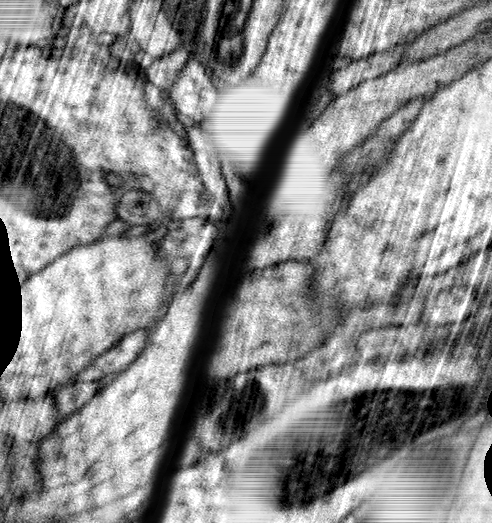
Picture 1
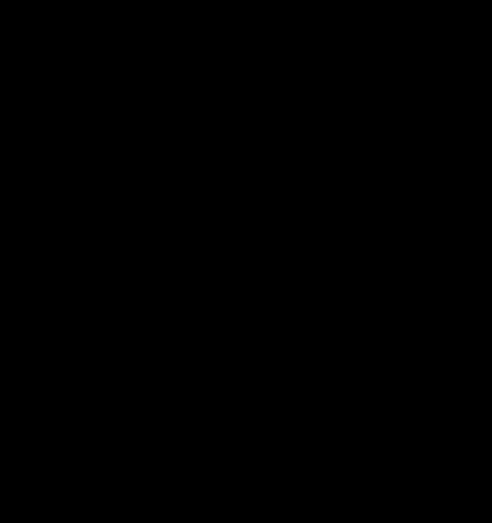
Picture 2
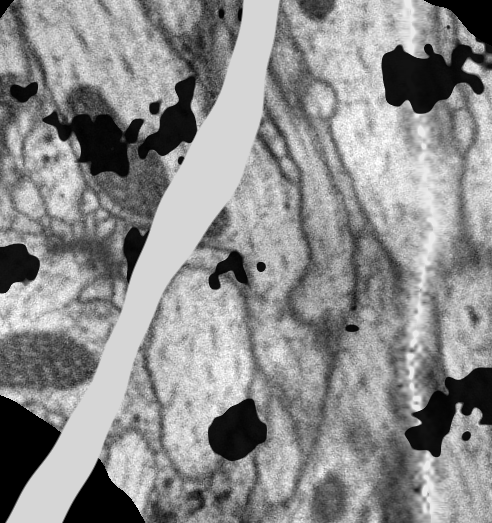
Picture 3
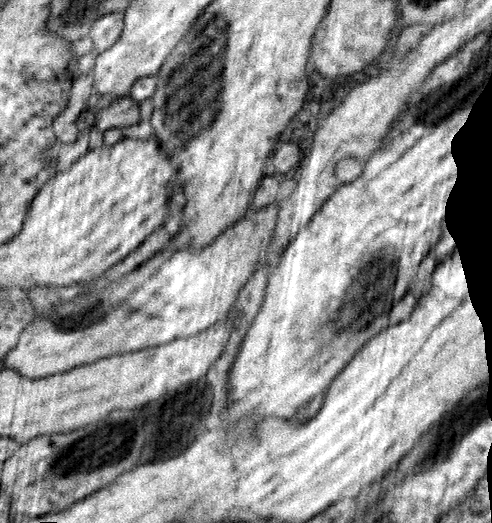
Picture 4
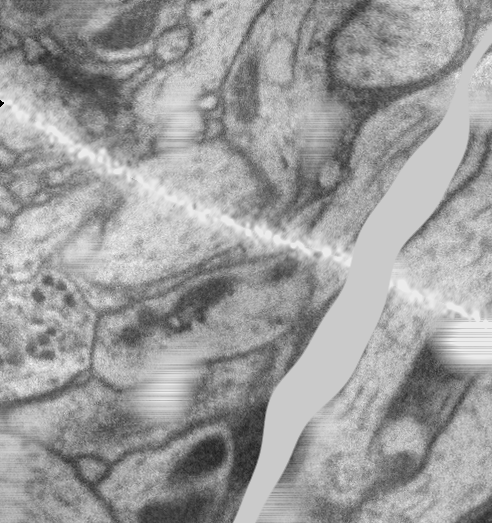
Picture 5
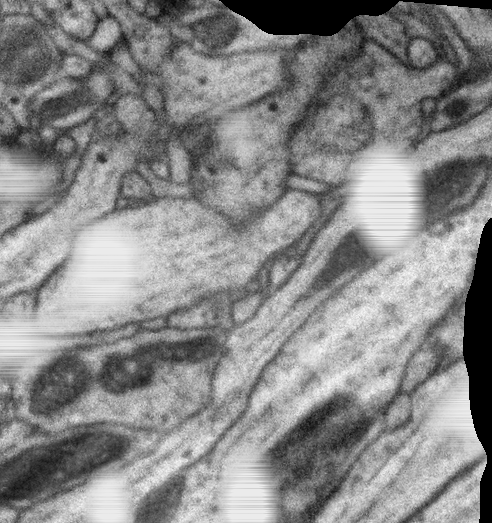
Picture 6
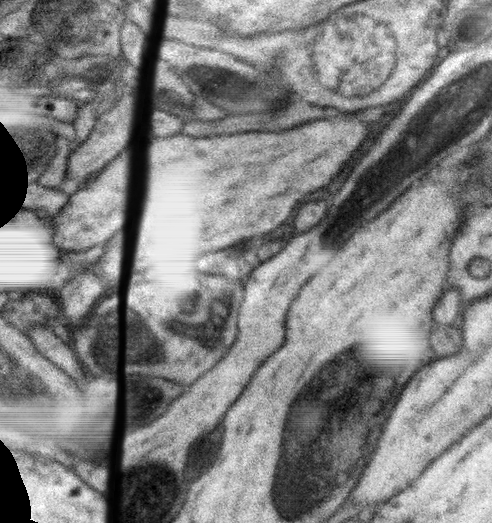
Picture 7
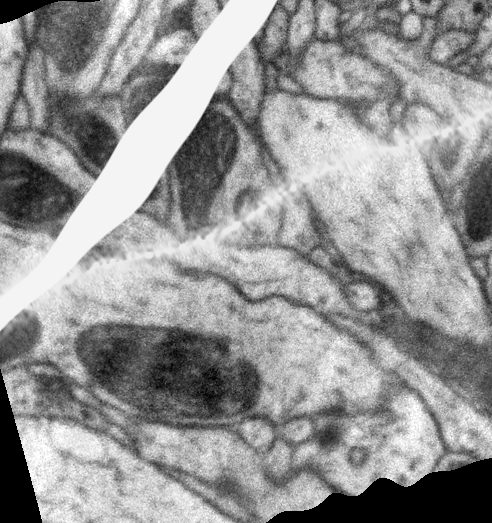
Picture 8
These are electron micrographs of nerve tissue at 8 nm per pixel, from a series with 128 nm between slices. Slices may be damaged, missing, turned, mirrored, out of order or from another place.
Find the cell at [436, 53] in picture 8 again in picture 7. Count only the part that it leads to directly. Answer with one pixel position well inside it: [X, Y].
[132, 39]

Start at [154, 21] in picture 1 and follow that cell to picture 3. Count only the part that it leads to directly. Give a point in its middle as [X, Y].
[28, 197]

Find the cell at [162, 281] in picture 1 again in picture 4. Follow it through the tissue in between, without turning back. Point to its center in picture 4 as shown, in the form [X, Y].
[83, 220]

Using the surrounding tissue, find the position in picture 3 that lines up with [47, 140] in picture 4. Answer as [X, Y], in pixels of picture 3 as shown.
[84, 313]

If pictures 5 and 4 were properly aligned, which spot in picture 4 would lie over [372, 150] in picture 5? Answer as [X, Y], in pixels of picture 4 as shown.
[325, 147]

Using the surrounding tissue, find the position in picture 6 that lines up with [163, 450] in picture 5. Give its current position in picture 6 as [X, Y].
[61, 498]

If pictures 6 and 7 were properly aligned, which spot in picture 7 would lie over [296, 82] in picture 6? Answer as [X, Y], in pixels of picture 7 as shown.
[309, 14]

